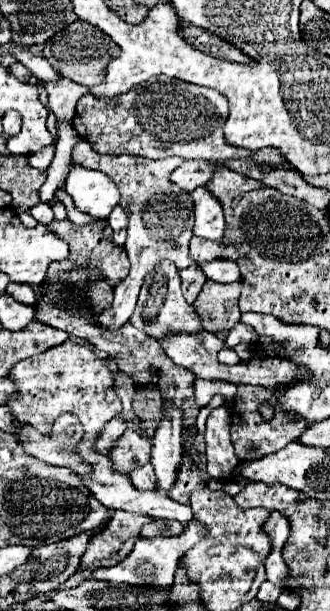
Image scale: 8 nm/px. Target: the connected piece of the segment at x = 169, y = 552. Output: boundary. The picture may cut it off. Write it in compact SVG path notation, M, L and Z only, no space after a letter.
M192 519L187 524L184 532L174 537L154 537L154 539L146 539L140 537L132 549L132 553L122 559L120 563L112 565L112 567L98 567L92 571L92 579L98 581L110 581L110 583L126 583L126 585L134 585L134 587L154 587L160 591L168 591L174 583L174 571L178 567L180 558L191 549L195 543L201 541L206 535L206 527L198 523L196 519Z

